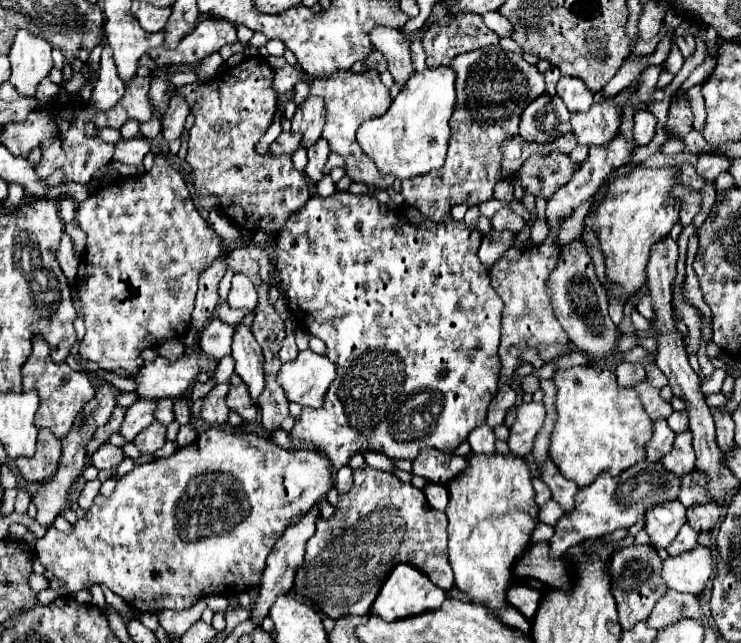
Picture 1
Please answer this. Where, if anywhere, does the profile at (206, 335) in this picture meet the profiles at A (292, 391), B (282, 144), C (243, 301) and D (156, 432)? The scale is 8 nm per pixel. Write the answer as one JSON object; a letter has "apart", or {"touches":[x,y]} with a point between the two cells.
{"A":"apart","B":"apart","C":"apart","D":"apart"}

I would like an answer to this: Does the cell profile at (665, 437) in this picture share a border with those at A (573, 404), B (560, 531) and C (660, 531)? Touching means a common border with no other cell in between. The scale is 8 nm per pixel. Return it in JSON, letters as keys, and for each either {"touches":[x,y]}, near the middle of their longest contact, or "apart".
{"A":{"touches":[649,440]},"B":{"touches":[651,461]},"C":"apart"}

